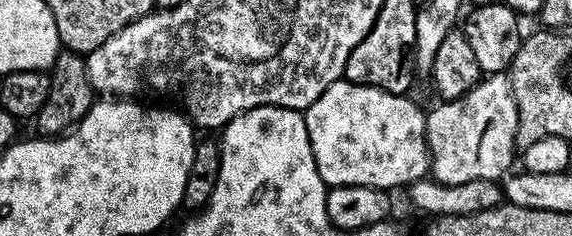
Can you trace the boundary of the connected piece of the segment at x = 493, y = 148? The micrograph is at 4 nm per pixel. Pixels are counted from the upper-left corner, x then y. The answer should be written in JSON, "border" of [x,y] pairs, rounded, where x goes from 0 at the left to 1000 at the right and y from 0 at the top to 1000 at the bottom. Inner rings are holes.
{"border":[[[878,309],[858,314],[837,339],[811,411],[778,424],[764,445],[766,453],[747,475],[745,496],[745,610],[752,636],[757,763],[776,788],[811,784],[813,771],[834,758],[876,763],[893,720],[890,708],[902,691],[899,597],[906,542],[906,466],[890,331]]]}

